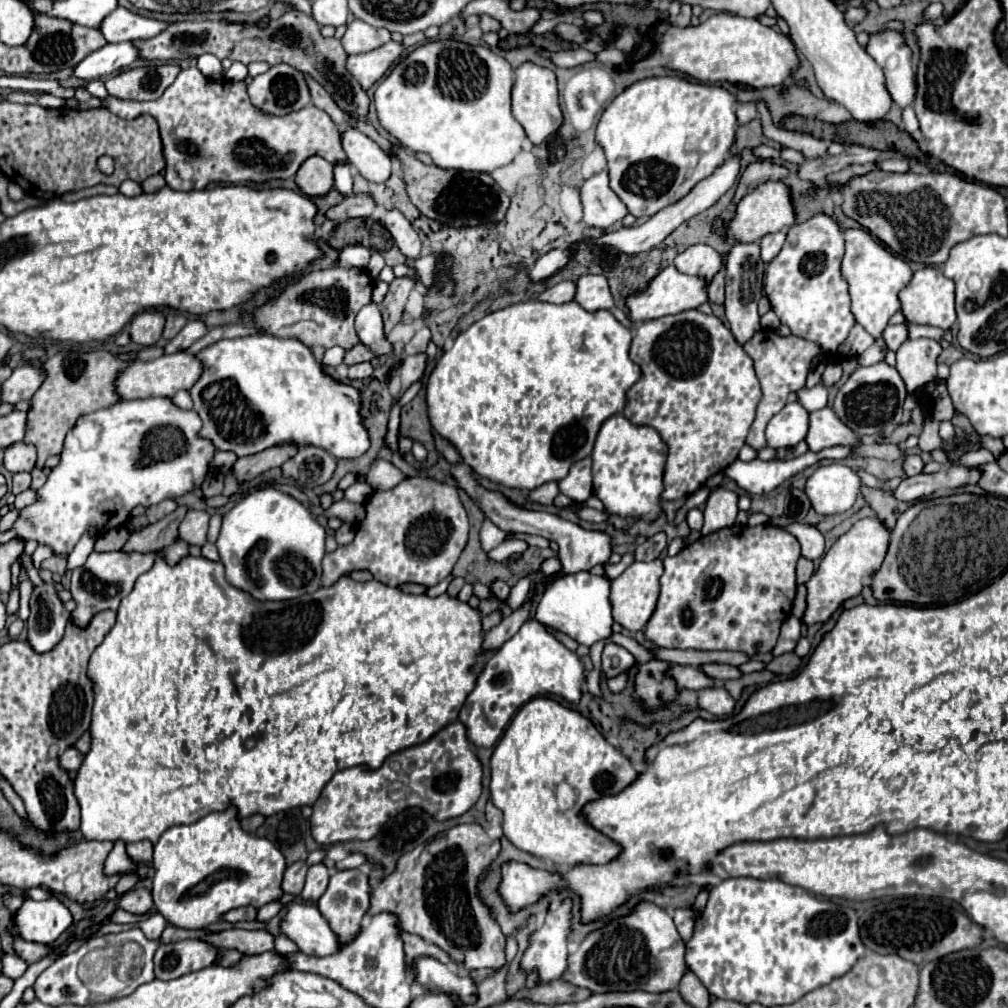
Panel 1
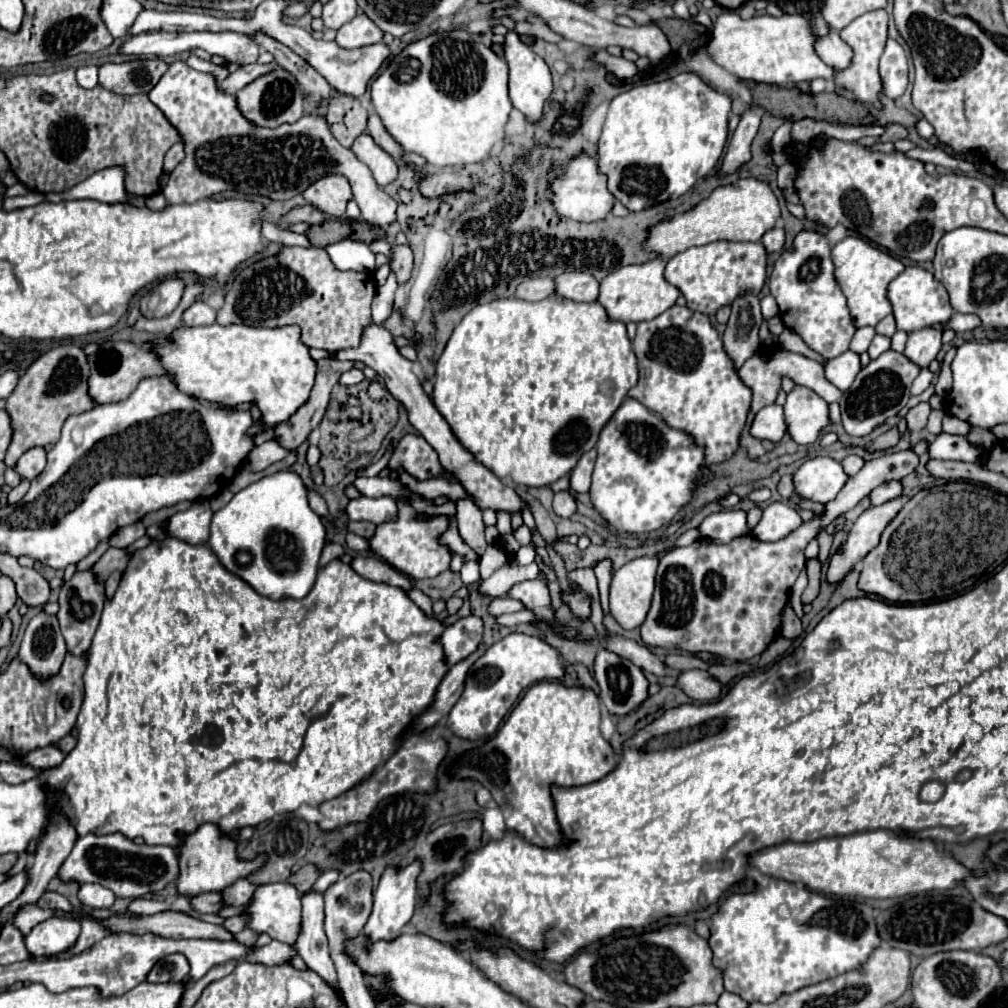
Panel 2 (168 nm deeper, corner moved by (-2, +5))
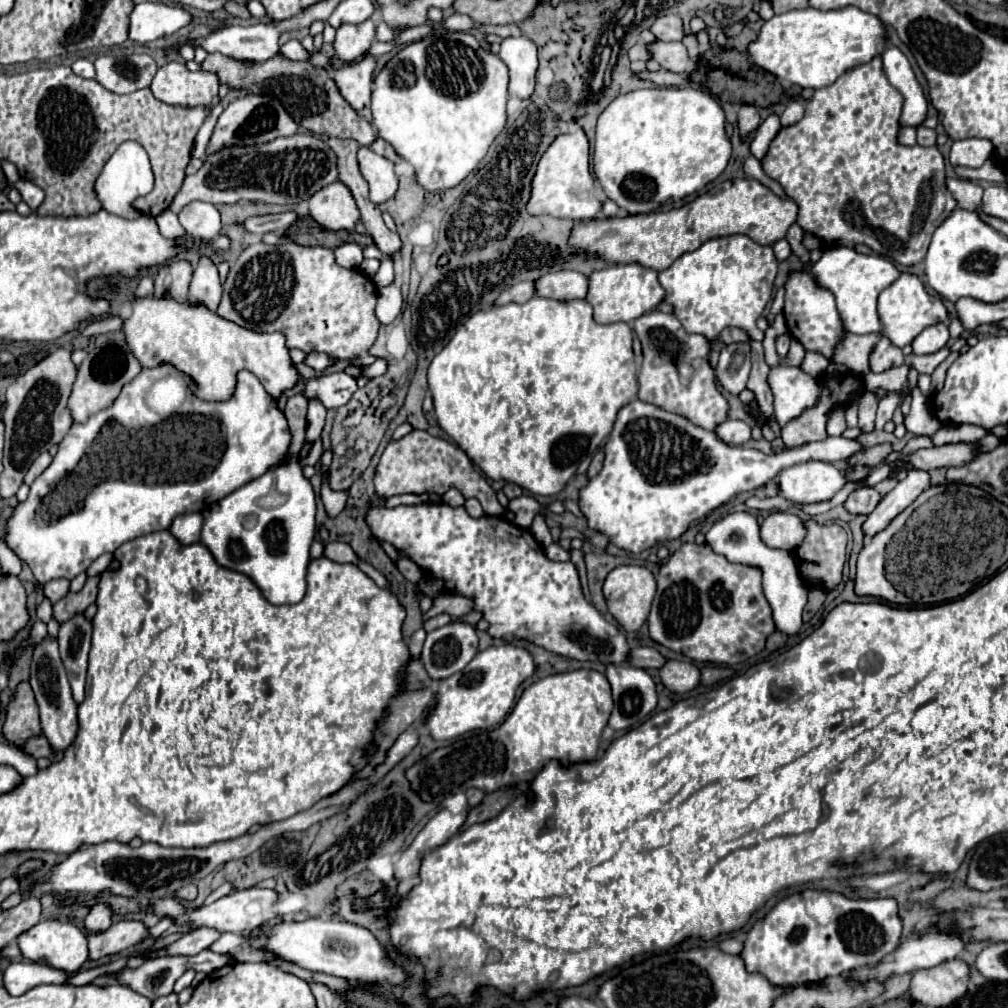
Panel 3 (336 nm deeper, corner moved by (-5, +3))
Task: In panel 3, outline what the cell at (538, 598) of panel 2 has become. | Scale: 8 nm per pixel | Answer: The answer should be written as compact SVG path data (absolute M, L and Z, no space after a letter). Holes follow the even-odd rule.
M443 502L439 504L421 504L421 506L373 506L365 514L365 522L371 528L373 536L393 544L397 550L405 552L421 570L445 580L447 592L473 596L475 610L483 612L483 618L491 624L489 634L505 642L511 640L529 640L535 646L543 646L549 652L555 652L565 658L577 660L599 660L603 664L623 664L629 660L629 642L619 628L609 624L597 610L591 606L581 592L577 570L571 562L553 562L543 554L543 548L533 538L529 530L517 528L515 524L497 516L471 518L463 506L453 508Z

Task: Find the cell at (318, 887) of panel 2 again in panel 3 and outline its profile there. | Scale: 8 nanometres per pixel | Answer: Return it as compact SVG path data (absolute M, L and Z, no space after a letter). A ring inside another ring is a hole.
M223 933L221 938L214 942L209 949L217 953L233 952L242 945L249 944L251 942L249 936L237 935L235 933Z

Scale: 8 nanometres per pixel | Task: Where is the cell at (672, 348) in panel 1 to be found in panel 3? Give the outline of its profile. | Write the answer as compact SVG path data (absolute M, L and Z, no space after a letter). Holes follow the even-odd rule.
M649 312L641 318L637 318L635 332L637 332L637 336L641 340L641 348L643 348L643 364L639 370L639 398L647 404L655 404L667 412L679 414L705 430L715 432L717 426L729 418L729 402L723 396L723 392L719 390L715 368L709 364L711 342L703 334L685 332L673 314L663 314L663 312Z

